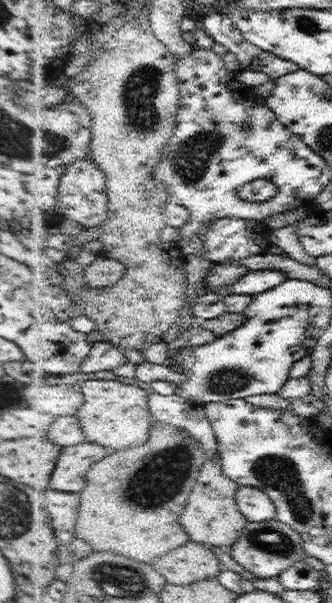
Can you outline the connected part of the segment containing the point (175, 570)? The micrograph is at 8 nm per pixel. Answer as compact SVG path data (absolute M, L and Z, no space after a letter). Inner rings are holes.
M194 540L172 554L158 558L156 568L166 576L168 582L182 586L214 579L223 571L220 558L212 547Z

